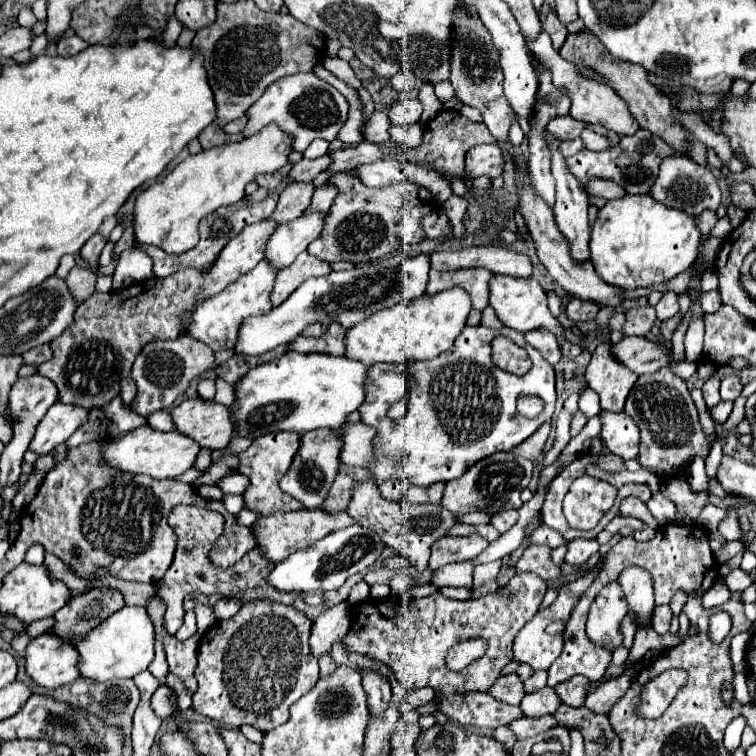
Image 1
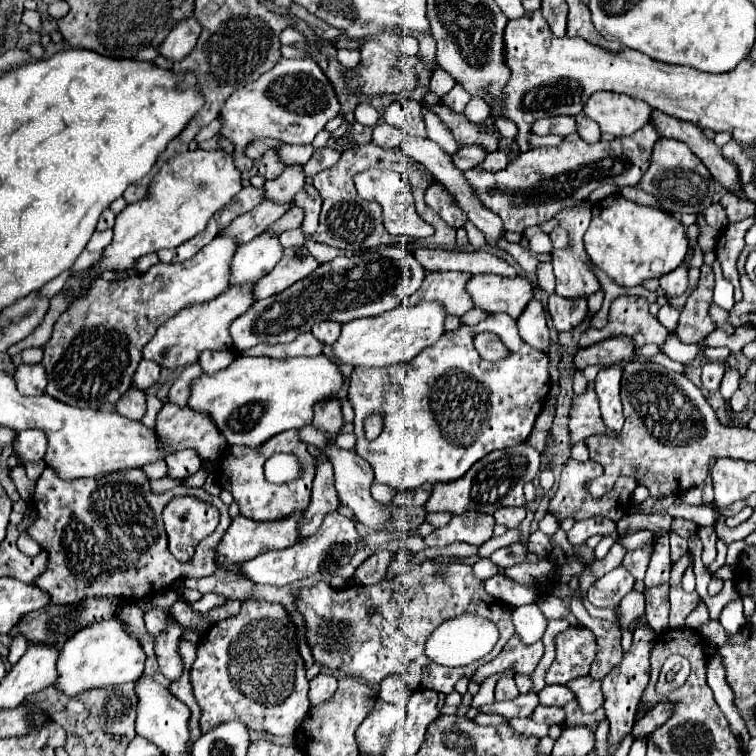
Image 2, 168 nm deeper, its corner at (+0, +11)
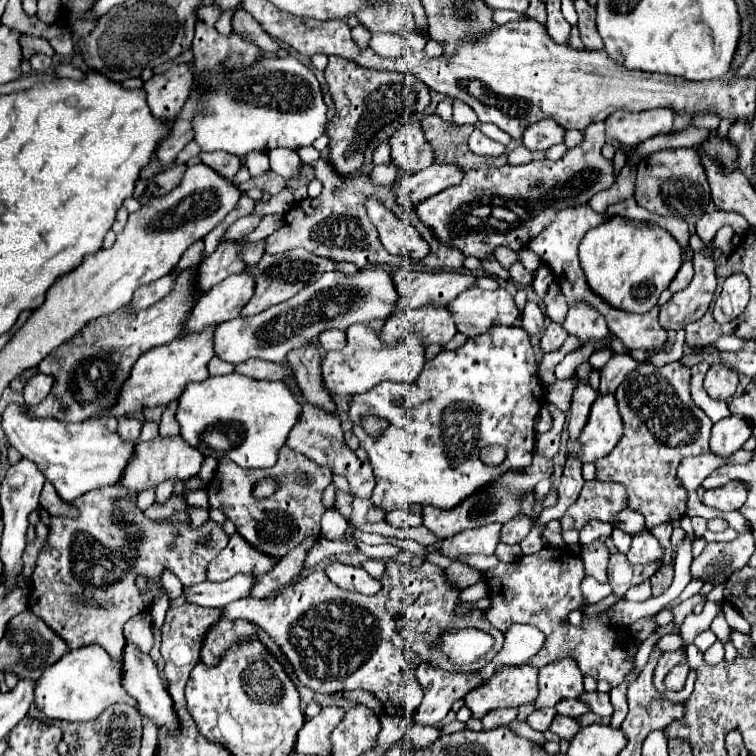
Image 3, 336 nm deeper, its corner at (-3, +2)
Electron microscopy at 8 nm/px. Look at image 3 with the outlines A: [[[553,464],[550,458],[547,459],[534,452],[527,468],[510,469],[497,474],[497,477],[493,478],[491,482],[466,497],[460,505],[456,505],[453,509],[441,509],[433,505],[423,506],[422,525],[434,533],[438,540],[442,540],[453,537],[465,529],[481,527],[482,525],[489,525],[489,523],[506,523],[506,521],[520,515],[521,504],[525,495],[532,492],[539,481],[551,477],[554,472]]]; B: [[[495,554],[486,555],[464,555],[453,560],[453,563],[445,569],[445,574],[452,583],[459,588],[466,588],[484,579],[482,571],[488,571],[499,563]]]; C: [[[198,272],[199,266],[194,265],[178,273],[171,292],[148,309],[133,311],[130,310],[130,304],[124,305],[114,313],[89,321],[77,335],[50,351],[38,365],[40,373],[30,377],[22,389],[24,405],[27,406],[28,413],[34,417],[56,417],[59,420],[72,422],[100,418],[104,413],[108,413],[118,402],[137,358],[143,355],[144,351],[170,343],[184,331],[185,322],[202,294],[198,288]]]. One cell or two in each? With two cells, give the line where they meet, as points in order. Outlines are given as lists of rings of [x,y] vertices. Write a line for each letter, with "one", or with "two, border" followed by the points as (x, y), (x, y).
A: one
B: two, border (453, 560), (466, 562), (481, 571)
C: two, border (40, 372), (48, 374), (53, 379), (52, 384), (44, 399), (37, 404), (27, 407)

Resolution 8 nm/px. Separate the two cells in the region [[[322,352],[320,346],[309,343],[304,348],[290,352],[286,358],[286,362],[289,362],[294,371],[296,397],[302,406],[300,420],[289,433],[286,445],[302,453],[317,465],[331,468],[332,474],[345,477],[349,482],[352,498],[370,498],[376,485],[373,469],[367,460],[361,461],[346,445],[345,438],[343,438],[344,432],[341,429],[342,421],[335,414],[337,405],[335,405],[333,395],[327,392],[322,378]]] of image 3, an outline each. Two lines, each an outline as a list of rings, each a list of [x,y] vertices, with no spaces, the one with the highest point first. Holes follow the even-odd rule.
[[[309,343],[304,348],[289,353],[286,362],[292,366],[295,387],[311,405],[325,413],[335,414],[337,405],[333,395],[327,392],[322,378],[320,346]]]
[[[295,389],[296,397],[302,406],[302,414],[297,425],[288,435],[286,445],[298,453],[305,455],[310,461],[319,466],[331,468],[332,474],[345,477],[352,498],[370,498],[376,485],[373,469],[368,461],[361,461],[355,452],[346,445],[344,432],[341,429],[340,418],[337,414],[325,413],[315,408],[305,398],[300,390]]]

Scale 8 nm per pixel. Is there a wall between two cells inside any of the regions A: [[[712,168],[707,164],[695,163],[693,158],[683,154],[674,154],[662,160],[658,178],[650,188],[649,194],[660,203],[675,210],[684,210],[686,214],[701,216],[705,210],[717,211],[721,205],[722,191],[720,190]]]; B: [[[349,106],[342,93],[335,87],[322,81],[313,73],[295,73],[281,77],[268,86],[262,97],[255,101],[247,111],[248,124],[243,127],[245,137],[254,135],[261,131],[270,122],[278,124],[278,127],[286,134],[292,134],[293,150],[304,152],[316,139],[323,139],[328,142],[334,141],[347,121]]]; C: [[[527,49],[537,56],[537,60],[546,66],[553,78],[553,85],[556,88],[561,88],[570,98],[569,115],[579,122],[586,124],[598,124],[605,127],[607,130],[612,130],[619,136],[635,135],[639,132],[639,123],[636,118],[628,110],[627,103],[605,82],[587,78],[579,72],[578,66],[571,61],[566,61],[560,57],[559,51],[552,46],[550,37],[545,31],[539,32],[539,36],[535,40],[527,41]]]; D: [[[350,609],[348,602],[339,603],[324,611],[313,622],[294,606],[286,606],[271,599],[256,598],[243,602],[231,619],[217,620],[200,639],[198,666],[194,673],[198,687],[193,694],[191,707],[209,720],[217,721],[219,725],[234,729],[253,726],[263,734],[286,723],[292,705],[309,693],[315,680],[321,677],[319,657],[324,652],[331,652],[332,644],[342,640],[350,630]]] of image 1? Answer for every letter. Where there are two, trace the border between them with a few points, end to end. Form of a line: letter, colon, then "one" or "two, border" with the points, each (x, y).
A: one
B: one
C: one
D: two, border (313, 622), (310, 627), (308, 646), (318, 658)

